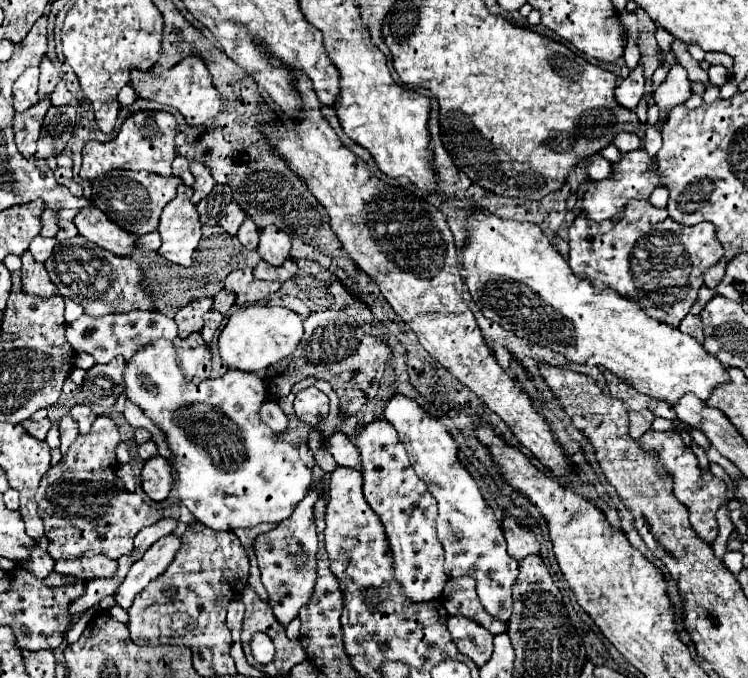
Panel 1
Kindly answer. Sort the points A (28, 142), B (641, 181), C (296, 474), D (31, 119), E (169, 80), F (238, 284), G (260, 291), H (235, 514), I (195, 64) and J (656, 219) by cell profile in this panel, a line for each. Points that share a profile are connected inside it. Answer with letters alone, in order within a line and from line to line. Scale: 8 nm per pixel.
A D
B
C H
E I
F G
J

